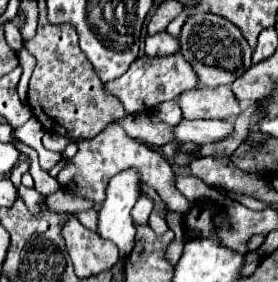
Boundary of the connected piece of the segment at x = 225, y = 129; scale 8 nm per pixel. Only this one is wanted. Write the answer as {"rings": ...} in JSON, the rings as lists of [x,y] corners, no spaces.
{"rings":[[[181,120],[173,126],[173,136],[179,142],[215,142],[229,136],[233,130],[231,120]]]}

